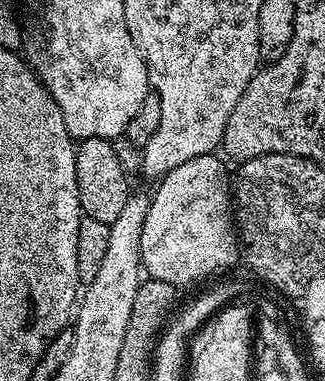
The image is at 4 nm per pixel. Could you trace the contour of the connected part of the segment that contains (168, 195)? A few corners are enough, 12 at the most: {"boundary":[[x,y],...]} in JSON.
{"boundary":[[218,155],[158,181],[142,271],[176,286],[241,256]]}

